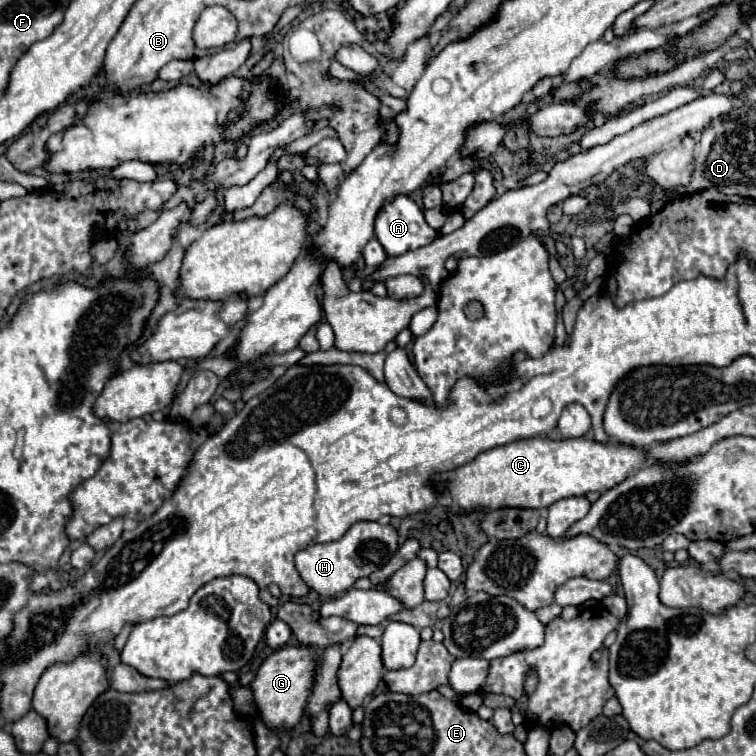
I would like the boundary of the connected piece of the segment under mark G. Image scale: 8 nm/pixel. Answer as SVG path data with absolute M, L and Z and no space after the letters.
M281 647L273 651L257 669L255 679L249 683L249 689L253 693L253 703L261 715L261 721L267 729L279 731L279 729L293 729L307 705L307 693L311 693L311 677L315 671L315 657L319 649L309 649L309 647Z

